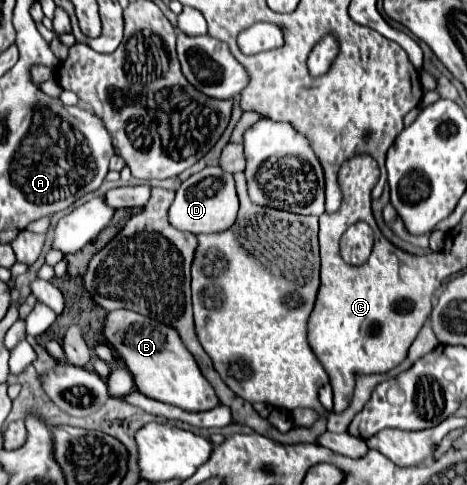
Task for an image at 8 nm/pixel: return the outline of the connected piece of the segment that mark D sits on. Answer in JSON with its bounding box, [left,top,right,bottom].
[170,167,238,233]

